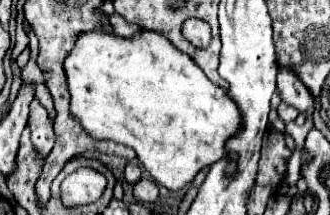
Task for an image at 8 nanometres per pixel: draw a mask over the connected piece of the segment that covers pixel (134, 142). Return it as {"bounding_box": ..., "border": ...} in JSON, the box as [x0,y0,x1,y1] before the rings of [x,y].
{"bounding_box":[63,28,241,190],"border":[[[105,28],[81,32],[63,66],[71,94],[71,116],[81,122],[89,136],[131,146],[151,178],[169,190],[187,186],[205,166],[221,160],[225,142],[241,124],[239,108],[233,106],[229,94],[215,86],[187,54],[155,32],[141,30],[133,38],[117,36]]]}

